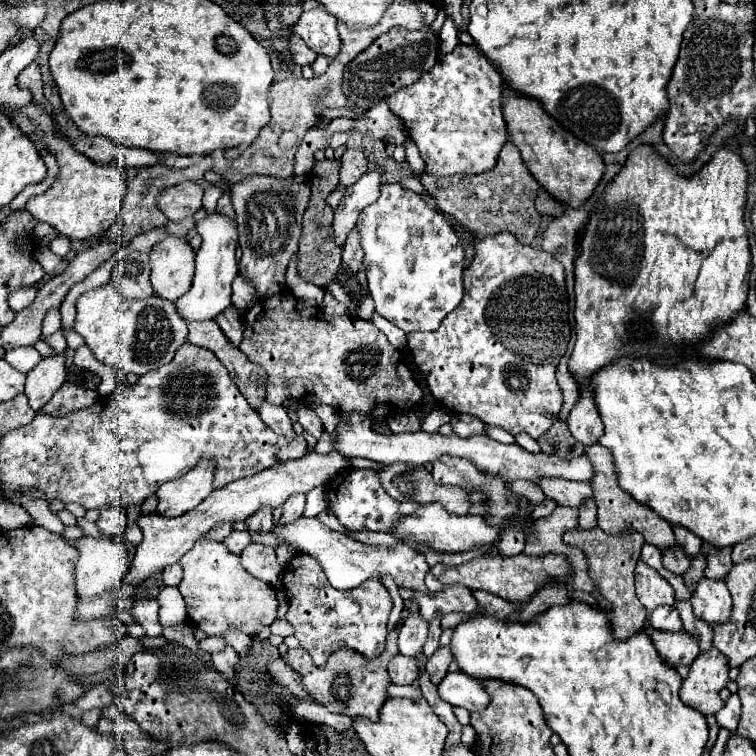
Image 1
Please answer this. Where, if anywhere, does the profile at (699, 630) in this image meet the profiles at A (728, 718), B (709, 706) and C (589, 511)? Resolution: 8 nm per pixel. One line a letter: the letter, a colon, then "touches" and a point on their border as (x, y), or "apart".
A: apart
B: touches (707, 650)
C: apart

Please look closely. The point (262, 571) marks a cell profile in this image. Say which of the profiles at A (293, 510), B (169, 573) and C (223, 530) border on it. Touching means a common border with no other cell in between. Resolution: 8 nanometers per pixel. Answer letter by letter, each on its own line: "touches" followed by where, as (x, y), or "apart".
A: apart
B: apart
C: apart

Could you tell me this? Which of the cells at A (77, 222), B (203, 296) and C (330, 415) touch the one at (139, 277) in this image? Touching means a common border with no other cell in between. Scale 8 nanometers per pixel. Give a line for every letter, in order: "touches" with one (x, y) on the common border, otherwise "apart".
A: apart
B: apart
C: apart

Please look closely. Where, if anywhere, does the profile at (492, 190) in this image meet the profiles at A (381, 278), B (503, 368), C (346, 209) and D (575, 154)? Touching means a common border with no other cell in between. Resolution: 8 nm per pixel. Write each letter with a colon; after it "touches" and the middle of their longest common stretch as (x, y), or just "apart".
A: touches (442, 211)
B: touches (506, 232)
C: apart
D: touches (525, 164)

